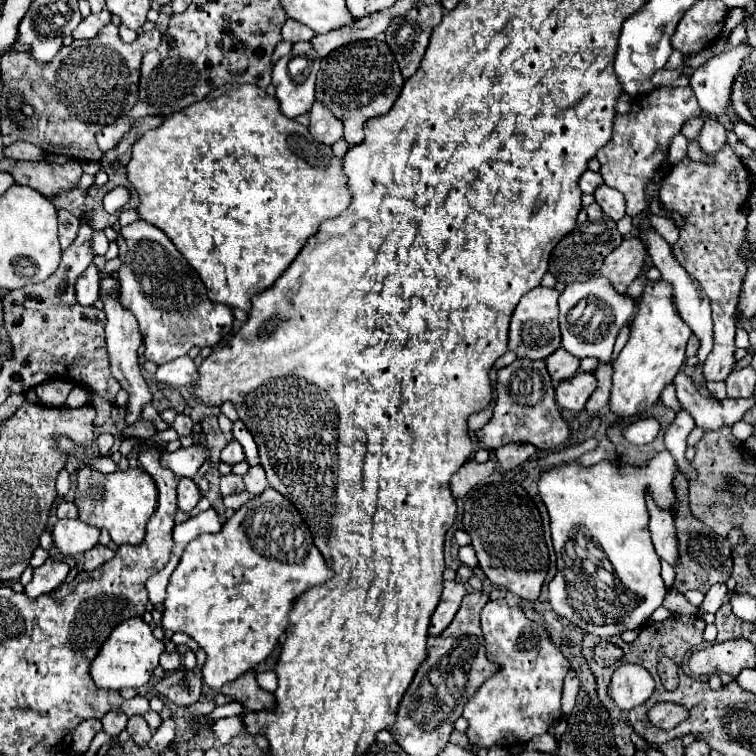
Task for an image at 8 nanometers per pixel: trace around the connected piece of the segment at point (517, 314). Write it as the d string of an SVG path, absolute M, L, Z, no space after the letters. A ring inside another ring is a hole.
M537 286L531 292L527 292L517 308L511 314L511 326L509 326L509 350L513 350L519 358L531 358L541 360L553 354L561 346L561 332L559 332L559 312L557 312L557 298L559 292L555 288Z

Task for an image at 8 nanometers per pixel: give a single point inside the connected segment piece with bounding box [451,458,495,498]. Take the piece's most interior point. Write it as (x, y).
(472, 473)

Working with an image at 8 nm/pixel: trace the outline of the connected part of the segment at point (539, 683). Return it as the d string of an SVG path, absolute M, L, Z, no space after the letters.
M491 600L481 610L481 628L485 636L485 648L487 658L491 658L493 664L499 666L499 670L489 676L477 694L467 702L463 710L463 718L469 722L469 742L477 748L483 746L503 746L509 748L513 744L525 744L533 736L545 734L547 728L561 718L561 692L563 692L563 680L569 670L567 658L559 652L559 648L549 640L547 630L529 620L519 606L509 606L505 600Z

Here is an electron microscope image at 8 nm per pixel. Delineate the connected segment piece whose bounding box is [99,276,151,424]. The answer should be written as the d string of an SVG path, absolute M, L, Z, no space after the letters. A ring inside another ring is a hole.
M103 276L101 278L101 302L103 302L103 312L107 314L107 324L105 324L105 338L107 338L107 348L109 348L109 358L111 358L111 372L113 376L119 380L121 388L125 388L129 392L129 406L127 406L127 424L133 424L135 420L139 420L141 416L141 408L143 404L151 402L151 392L147 388L145 378L141 376L139 364L137 364L137 350L141 346L141 332L139 332L139 324L135 320L135 316L131 314L131 310L125 310L121 306L119 294L115 292L115 280L111 276Z

